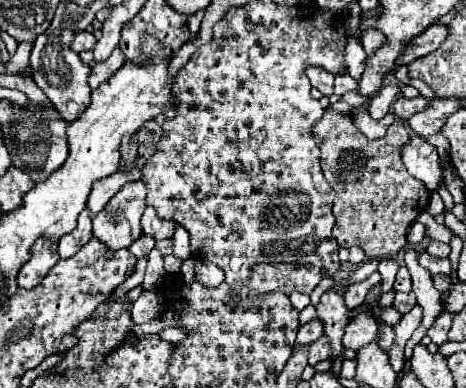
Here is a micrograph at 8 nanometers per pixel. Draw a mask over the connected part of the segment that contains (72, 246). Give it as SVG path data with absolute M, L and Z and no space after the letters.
M84 209L78 217L78 227L70 233L64 235L58 241L58 255L60 257L72 257L76 251L80 251L80 247L92 237L92 221L88 217L88 211Z

